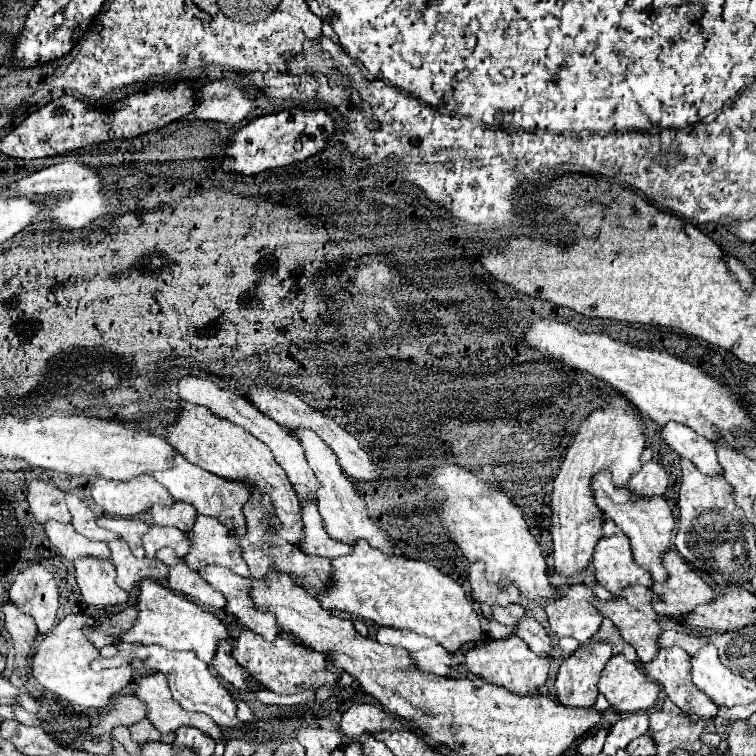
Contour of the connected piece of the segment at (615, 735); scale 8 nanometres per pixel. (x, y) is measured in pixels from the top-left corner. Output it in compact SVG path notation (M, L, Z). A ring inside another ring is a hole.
M633 712L621 716L609 730L607 742L603 746L605 754L615 754L619 748L625 748L633 738L641 736L649 728L649 716L645 712Z

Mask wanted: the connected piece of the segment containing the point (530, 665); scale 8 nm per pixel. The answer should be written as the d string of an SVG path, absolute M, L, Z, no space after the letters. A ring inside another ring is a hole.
M515 634L499 638L499 640L497 638L487 638L485 642L469 648L465 652L465 664L473 674L485 678L491 684L505 686L507 690L511 690L515 694L521 694L521 696L529 696L539 686L543 686L545 680L547 680L547 672L549 672L549 658L535 654Z

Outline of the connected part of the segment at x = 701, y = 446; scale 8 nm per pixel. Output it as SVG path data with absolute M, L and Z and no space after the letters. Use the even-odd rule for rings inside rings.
M677 422L665 424L661 428L659 436L679 456L689 458L703 474L713 474L713 476L721 474L717 454L715 454L715 446L705 436L699 436L691 428L677 424Z

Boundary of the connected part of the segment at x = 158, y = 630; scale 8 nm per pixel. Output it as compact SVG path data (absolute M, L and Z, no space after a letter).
M149 578L139 584L135 608L137 608L137 618L135 618L133 626L127 632L123 632L123 642L161 644L171 650L191 650L207 666L211 666L211 658L215 654L217 640L229 638L227 628L221 624L221 620L215 614L201 610L197 604L189 602L185 596L171 592Z

